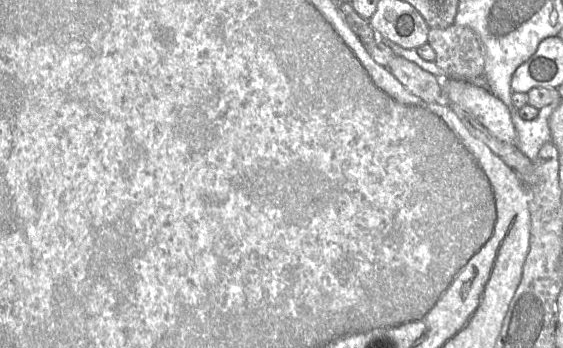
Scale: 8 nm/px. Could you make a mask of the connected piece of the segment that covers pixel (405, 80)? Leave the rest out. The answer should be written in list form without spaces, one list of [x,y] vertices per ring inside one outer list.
[[[395,55],[386,69],[411,94],[429,103],[443,101],[440,79],[421,69],[415,63]]]

